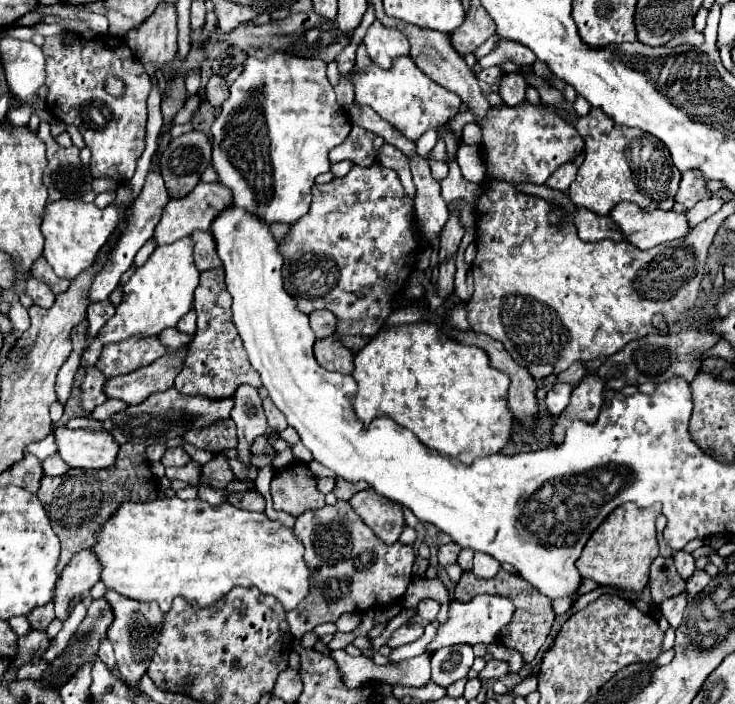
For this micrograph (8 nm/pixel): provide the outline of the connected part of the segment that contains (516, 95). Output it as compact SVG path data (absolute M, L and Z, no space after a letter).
M503 75L503 79L499 81L499 95L505 101L505 105L509 107L517 107L521 103L525 103L525 91L527 91L527 81L523 75Z

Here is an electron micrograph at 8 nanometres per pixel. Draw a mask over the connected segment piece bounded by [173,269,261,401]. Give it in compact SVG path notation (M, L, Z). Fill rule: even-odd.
M223 269L201 273L201 283L195 289L193 309L197 313L197 331L187 345L183 369L175 377L175 389L183 395L205 395L209 399L227 399L241 383L261 383L259 373L247 361L241 337L231 321L231 295L225 289Z

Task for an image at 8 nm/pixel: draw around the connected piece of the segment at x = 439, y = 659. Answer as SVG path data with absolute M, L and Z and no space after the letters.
M455 645L455 647L441 647L431 657L431 679L447 687L457 679L467 677L473 665L473 647L471 645Z

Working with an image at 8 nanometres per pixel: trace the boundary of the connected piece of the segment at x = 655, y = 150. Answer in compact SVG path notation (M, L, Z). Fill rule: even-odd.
M591 109L589 115L571 119L567 113L559 111L585 141L585 161L577 171L575 181L569 187L569 199L577 207L585 207L597 215L609 215L609 211L619 201L637 203L641 209L665 209L673 207L673 197L681 179L679 169L671 163L671 155L659 139L647 135L645 131L623 127L613 123L599 109Z

